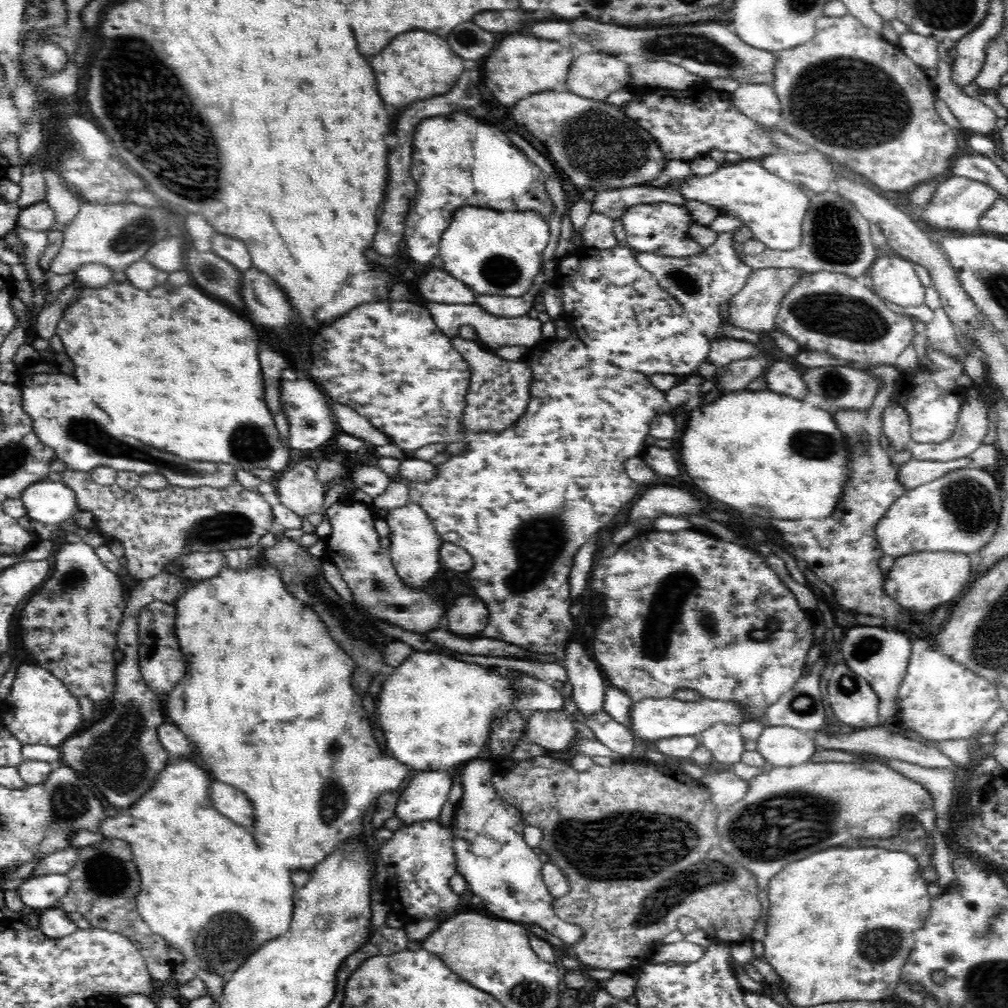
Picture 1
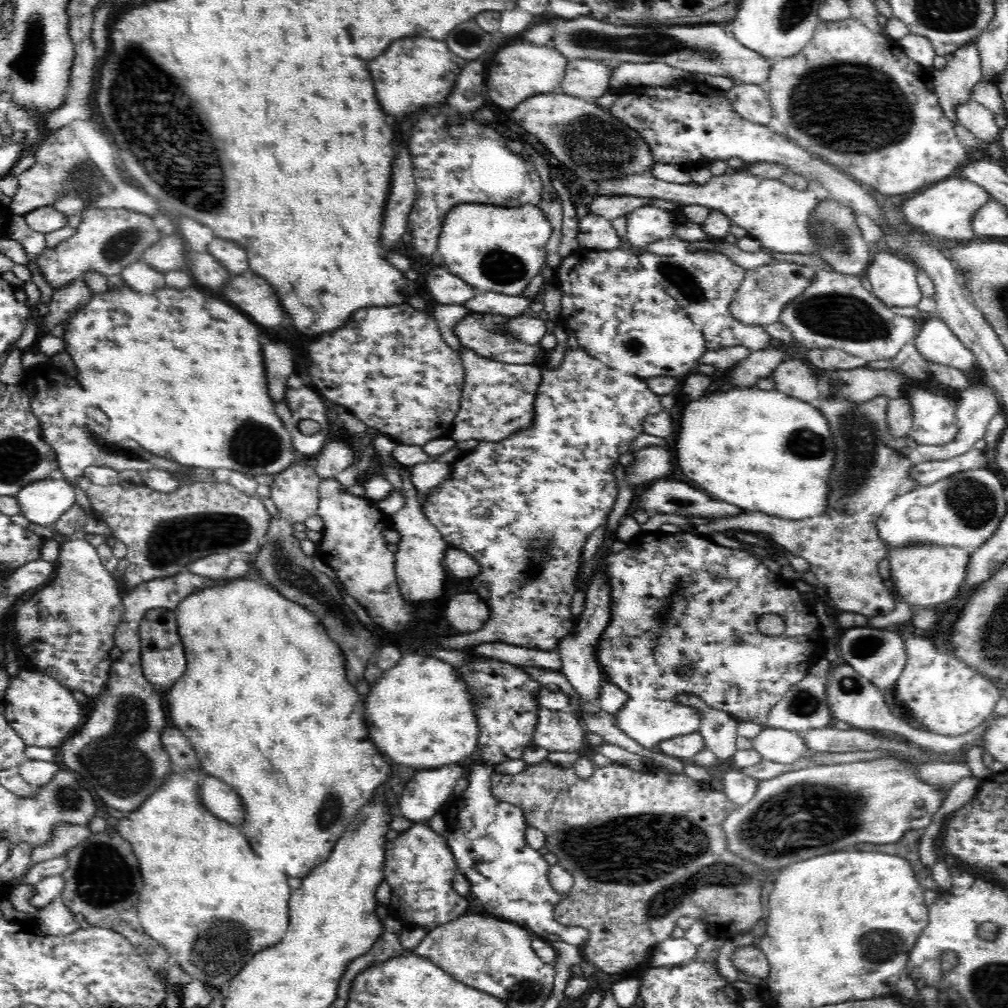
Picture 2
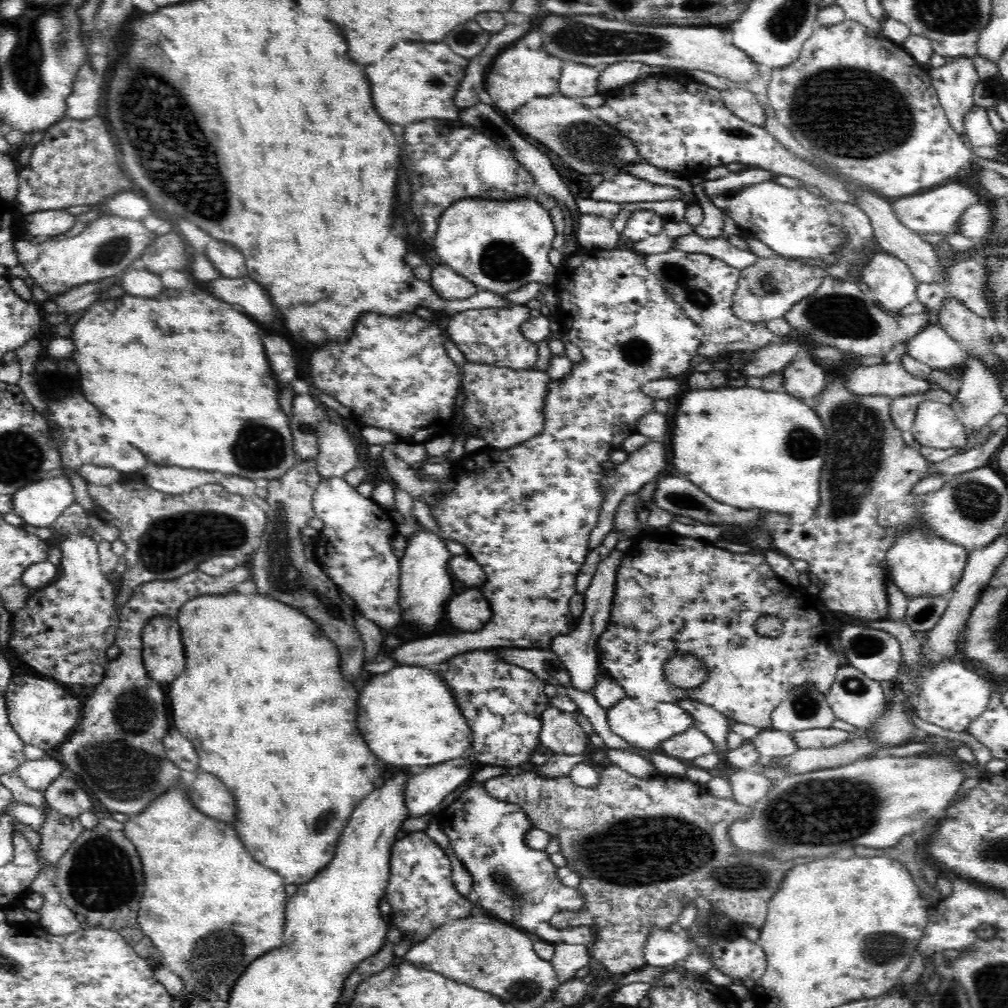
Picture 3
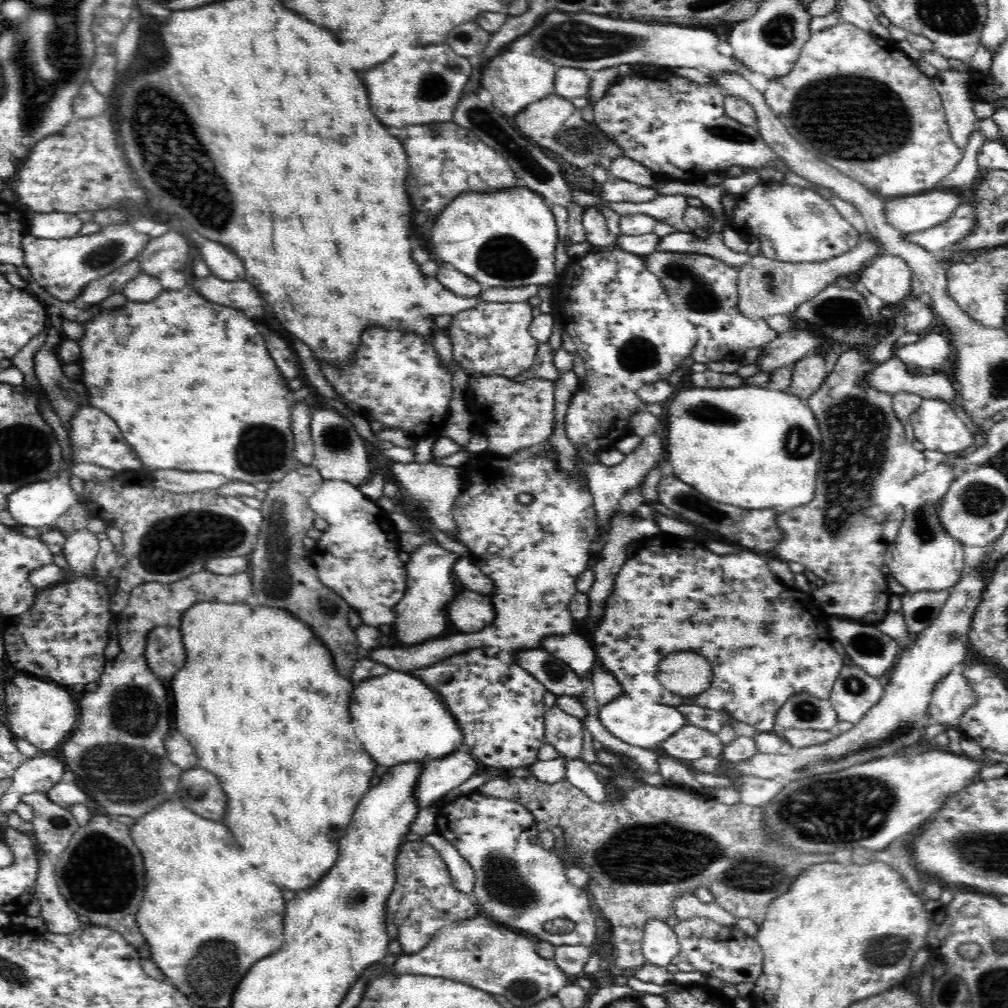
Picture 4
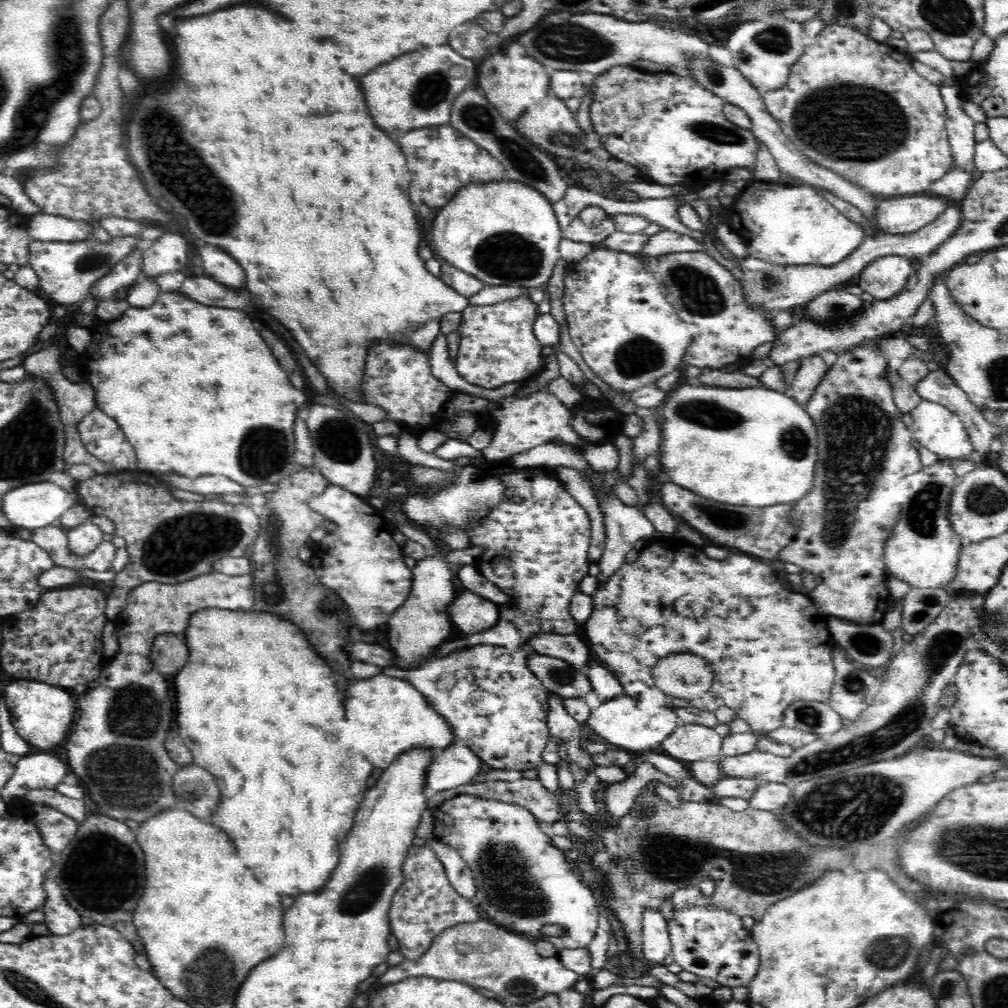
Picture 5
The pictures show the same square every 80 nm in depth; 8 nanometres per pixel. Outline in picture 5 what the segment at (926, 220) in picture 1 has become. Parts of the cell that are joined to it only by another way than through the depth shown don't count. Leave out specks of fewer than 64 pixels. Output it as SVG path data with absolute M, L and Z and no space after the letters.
M932 194L877 202L878 229L888 234L913 233L930 224L949 208L950 201Z

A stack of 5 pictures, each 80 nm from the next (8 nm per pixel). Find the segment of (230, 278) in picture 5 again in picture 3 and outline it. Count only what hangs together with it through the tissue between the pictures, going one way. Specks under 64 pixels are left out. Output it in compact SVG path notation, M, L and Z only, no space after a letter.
M218 239L210 240L203 254L214 263L222 277L232 278L236 274L246 274L246 258L242 252Z

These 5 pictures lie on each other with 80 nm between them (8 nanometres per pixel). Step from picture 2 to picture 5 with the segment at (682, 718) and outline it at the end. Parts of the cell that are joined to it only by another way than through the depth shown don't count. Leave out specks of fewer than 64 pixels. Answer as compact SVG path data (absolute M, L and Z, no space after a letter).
M626 694L602 701L600 706L590 713L588 720L584 723L584 727L593 730L594 734L598 735L598 739L602 738L604 744L608 747L618 745L621 748L657 747L679 725L678 715L676 715L674 709L640 702Z

